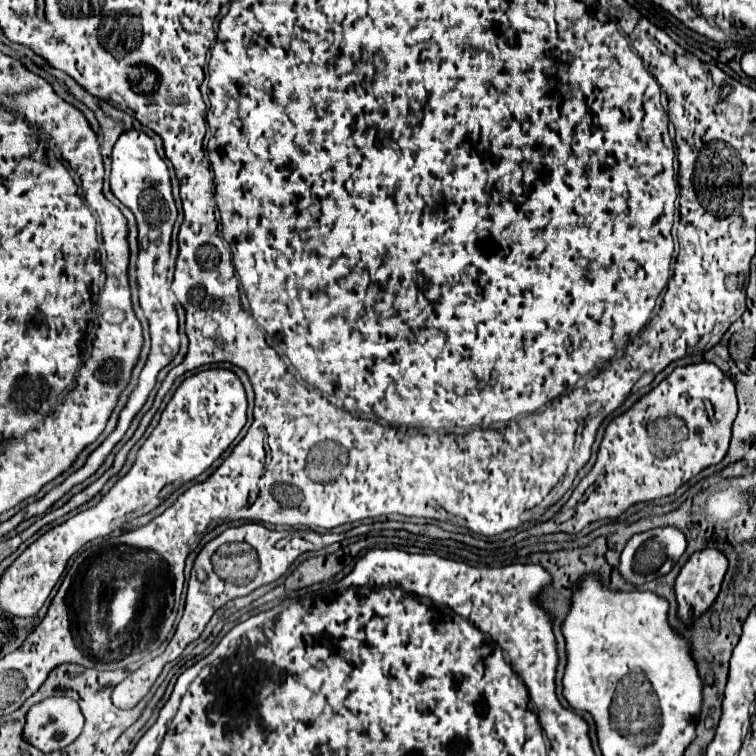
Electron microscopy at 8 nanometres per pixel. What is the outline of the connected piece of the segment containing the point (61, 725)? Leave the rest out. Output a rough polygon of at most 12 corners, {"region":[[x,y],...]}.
{"region":[[72,698],[32,706],[24,738],[42,752],[62,750],[82,732]]}

